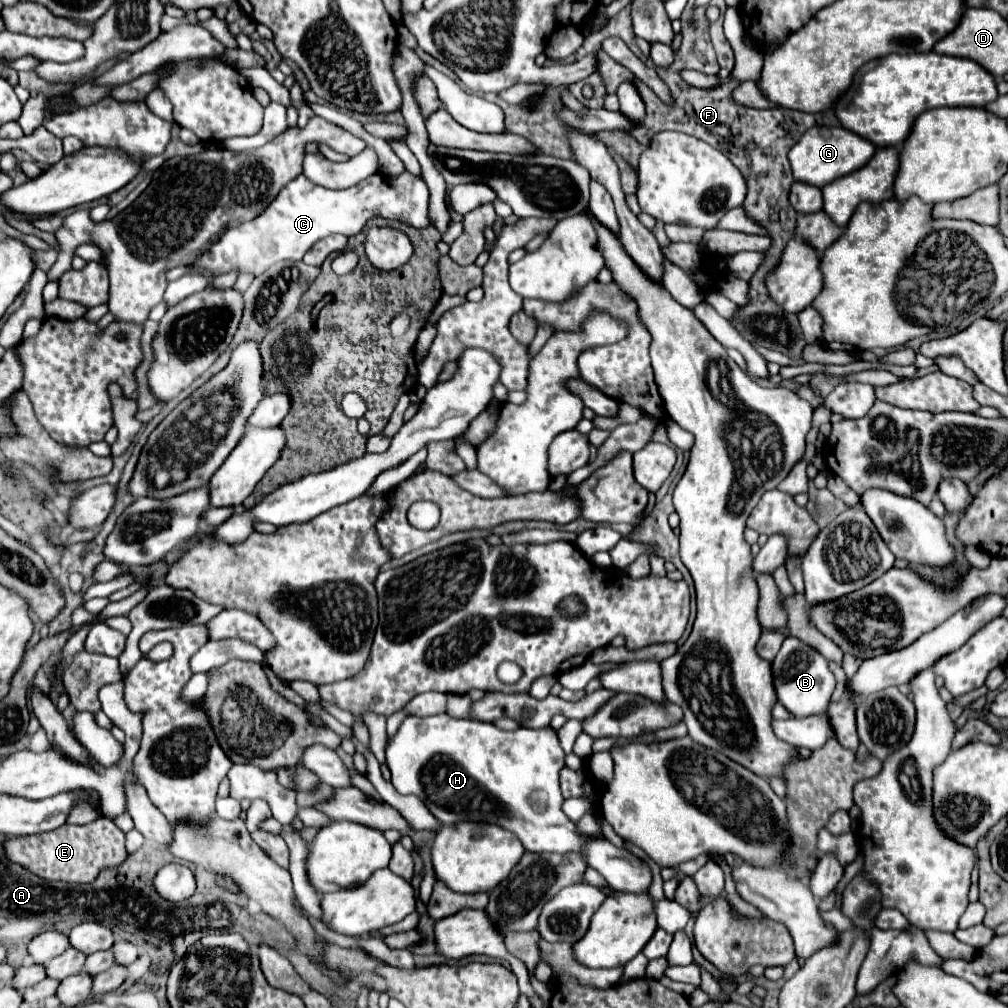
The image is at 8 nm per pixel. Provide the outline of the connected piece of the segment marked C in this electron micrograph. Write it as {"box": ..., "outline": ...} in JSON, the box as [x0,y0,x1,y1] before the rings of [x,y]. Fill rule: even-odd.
{"box":[164,172,432,306],"outline":[[[404,172],[396,178],[374,174],[362,180],[360,184],[344,190],[314,186],[310,184],[310,180],[306,180],[306,176],[298,176],[276,196],[276,200],[258,218],[244,222],[240,226],[228,228],[218,238],[218,242],[214,242],[204,254],[198,256],[198,260],[190,264],[196,270],[194,274],[186,274],[168,284],[164,300],[170,306],[174,306],[186,296],[208,288],[212,278],[228,274],[232,270],[236,270],[238,274],[262,276],[276,262],[282,262],[282,260],[298,262],[318,240],[330,234],[354,236],[362,230],[362,226],[370,218],[398,220],[418,230],[428,228],[432,226],[428,206],[430,206],[430,190],[426,182],[418,176],[412,176],[410,172]],[[198,270],[212,272],[212,276],[210,278],[202,276],[202,272]]]}

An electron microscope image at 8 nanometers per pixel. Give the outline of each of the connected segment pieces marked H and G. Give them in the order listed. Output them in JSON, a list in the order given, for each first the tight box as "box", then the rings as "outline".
[{"box":[386,714,652,894],"outline":[[[436,714],[426,718],[410,716],[402,722],[396,736],[390,738],[386,746],[388,768],[392,772],[392,784],[400,794],[418,796],[428,810],[446,826],[454,826],[458,822],[486,822],[506,828],[518,836],[522,846],[528,852],[556,852],[556,854],[580,854],[586,864],[598,870],[610,888],[630,894],[644,894],[652,884],[652,870],[644,860],[628,852],[626,848],[614,846],[604,836],[592,836],[578,830],[576,822],[572,822],[564,812],[558,774],[564,768],[564,752],[558,744],[556,730],[518,730],[506,732],[490,722],[478,720],[456,720],[448,714]]]},{"box":[788,126,876,188],"outline":[[[814,126],[802,134],[802,138],[790,148],[788,160],[792,166],[792,174],[796,182],[804,182],[816,188],[824,188],[826,184],[860,170],[874,156],[876,146],[864,140],[862,136],[842,128],[842,126]]]}]

